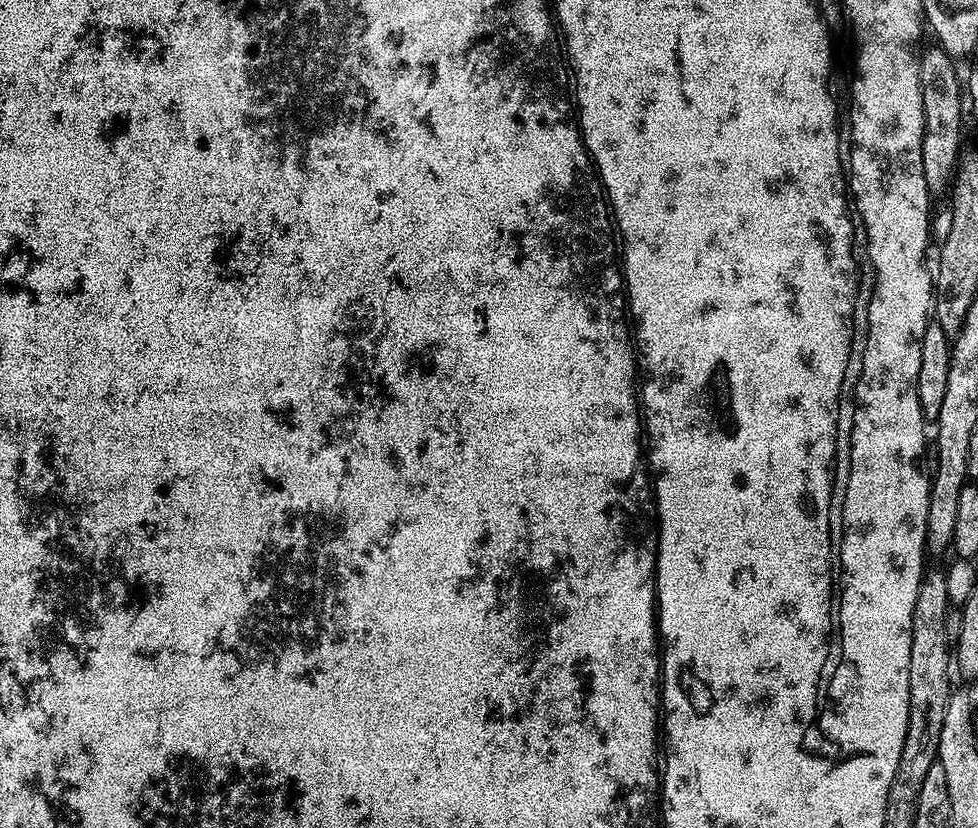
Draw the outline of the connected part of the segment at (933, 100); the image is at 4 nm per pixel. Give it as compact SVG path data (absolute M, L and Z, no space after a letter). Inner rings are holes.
M938 46L921 55L919 82L922 86L923 100L923 142L922 172L925 175L927 192L936 200L949 193L956 164L962 151L962 84L958 82L958 74L954 68L953 57L945 54ZM961 92L961 96L960 96Z

